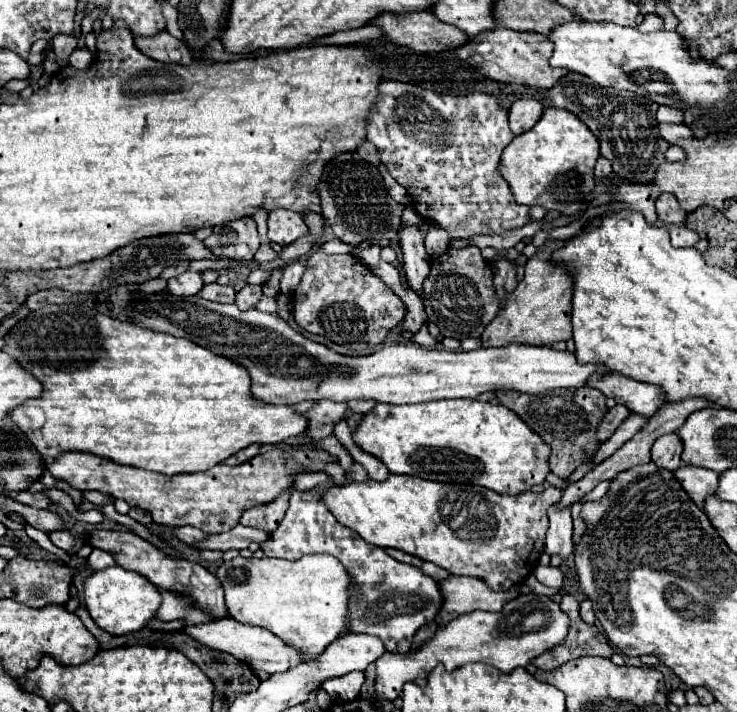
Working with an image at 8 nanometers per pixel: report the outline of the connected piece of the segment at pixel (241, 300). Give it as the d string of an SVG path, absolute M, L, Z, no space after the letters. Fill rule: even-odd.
M245 285L239 293L237 293L237 299L235 299L235 305L241 309L241 311L247 311L247 309L253 309L259 299L261 299L261 285Z

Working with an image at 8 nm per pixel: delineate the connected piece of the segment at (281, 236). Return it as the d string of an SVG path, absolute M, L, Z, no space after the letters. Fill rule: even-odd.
M275 209L269 213L269 241L277 243L281 247L291 245L295 239L303 237L307 233L307 225L303 223L303 217L295 211L287 209Z

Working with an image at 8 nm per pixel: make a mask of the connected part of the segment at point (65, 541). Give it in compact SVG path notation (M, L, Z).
M53 531L53 533L49 533L49 539L55 547L59 547L63 551L69 551L75 543L75 537L69 531Z

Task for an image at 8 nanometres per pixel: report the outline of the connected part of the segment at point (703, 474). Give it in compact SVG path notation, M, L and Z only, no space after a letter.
M681 465L673 475L681 483L681 487L687 491L687 495L695 501L697 507L703 507L705 497L713 495L719 485L719 475L715 471L703 469L703 467Z

